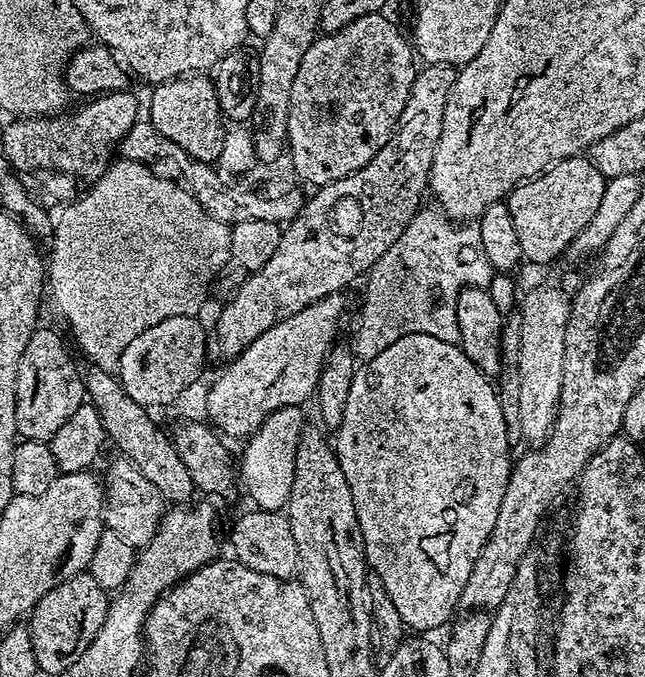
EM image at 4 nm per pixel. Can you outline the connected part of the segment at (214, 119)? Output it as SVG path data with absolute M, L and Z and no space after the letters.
M193 74L168 80L151 89L152 101L148 104L147 119L152 121L154 130L180 146L194 160L203 164L219 161L226 135L226 121L220 114L218 96L212 89L212 81L207 75Z

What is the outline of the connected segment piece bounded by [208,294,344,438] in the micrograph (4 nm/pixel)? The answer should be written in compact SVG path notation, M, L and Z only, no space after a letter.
M337 294L322 298L302 310L298 310L298 314L270 326L270 330L266 330L266 334L254 338L254 342L250 342L248 349L241 356L235 357L229 363L232 365L213 382L212 389L208 392L208 412L212 415L211 423L217 429L224 428L225 437L247 438L253 432L257 432L266 417L274 414L279 408L300 406L303 405L303 400L311 401L313 399L318 386L318 378L324 369L324 360L339 337L336 335L340 332L340 319L344 316L342 297L343 295Z

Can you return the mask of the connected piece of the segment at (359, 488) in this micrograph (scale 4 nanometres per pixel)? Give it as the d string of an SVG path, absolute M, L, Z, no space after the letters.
M406 334L398 338L398 342L390 342L382 354L363 361L357 367L354 382L350 382L350 395L346 398L346 414L342 414L342 422L334 436L334 447L342 466L344 484L350 486L356 526L367 567L371 575L373 572L380 579L377 580L379 587L386 590L405 629L412 631L413 628L416 631L413 633L428 634L424 632L432 632L444 623L447 625L453 619L452 611L457 611L466 578L470 578L470 570L474 570L474 562L478 562L478 554L482 554L482 546L486 546L486 538L490 538L490 530L494 530L498 506L502 506L502 494L506 494L508 479L514 467L513 457L508 457L510 447L506 440L506 424L493 381L478 366L474 366L470 358L466 358L459 344L442 342L442 338L430 338L430 334Z

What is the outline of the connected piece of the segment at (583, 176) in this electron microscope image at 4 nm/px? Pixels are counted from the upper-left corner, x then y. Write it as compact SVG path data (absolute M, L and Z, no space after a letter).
M583 155L572 156L568 160L563 160L560 164L554 165L541 176L536 176L533 180L525 180L512 189L506 197L506 203L510 212L510 222L514 224L514 234L518 234L518 246L522 246L522 257L532 264L548 264L551 260L563 257L567 253L570 242L586 230L586 222L594 218L594 213L598 211L598 205L602 203L602 190L605 186L605 179L598 170Z

